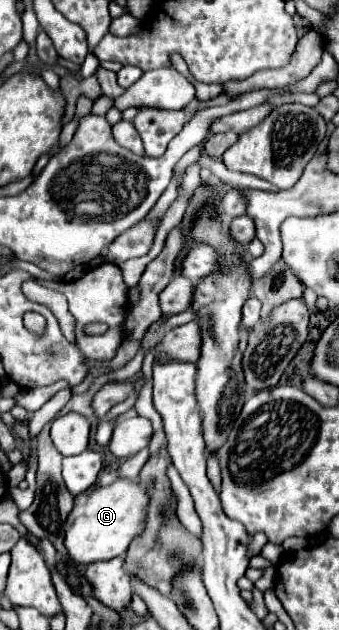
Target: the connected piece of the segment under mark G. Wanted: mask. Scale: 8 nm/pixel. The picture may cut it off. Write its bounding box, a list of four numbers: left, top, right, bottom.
[64,478,148,566]

